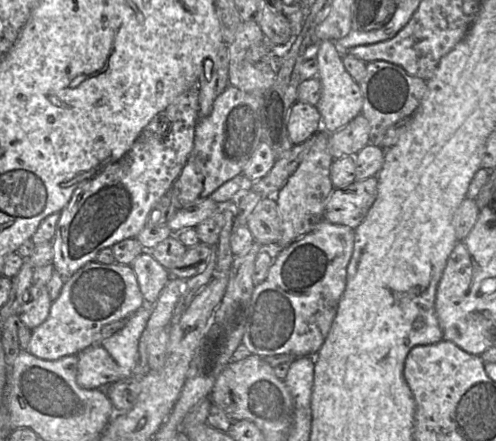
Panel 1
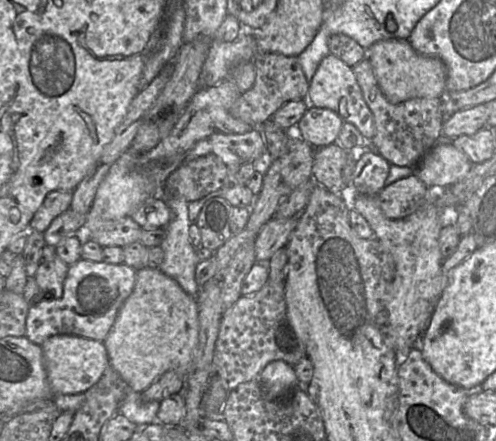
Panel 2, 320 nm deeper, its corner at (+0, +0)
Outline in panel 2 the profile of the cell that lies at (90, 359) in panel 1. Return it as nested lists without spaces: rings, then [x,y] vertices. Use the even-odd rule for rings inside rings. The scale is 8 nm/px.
[[[54,335],[41,344],[52,395],[84,393],[102,376],[110,364],[103,342],[76,335]]]

